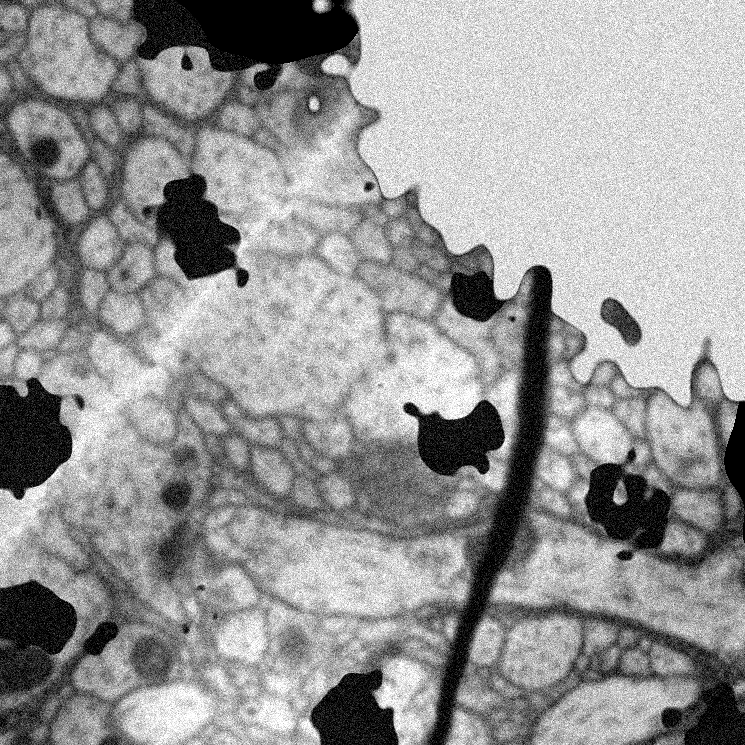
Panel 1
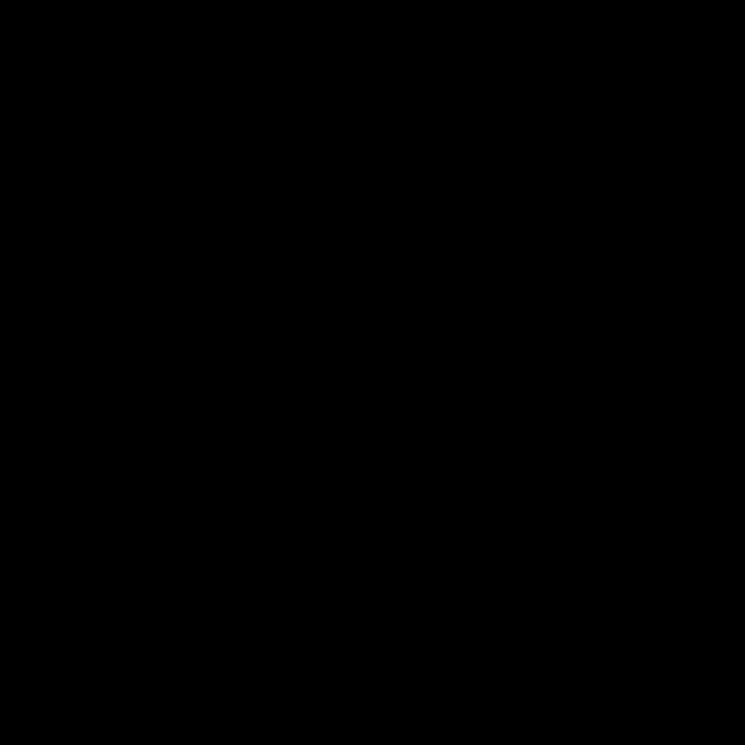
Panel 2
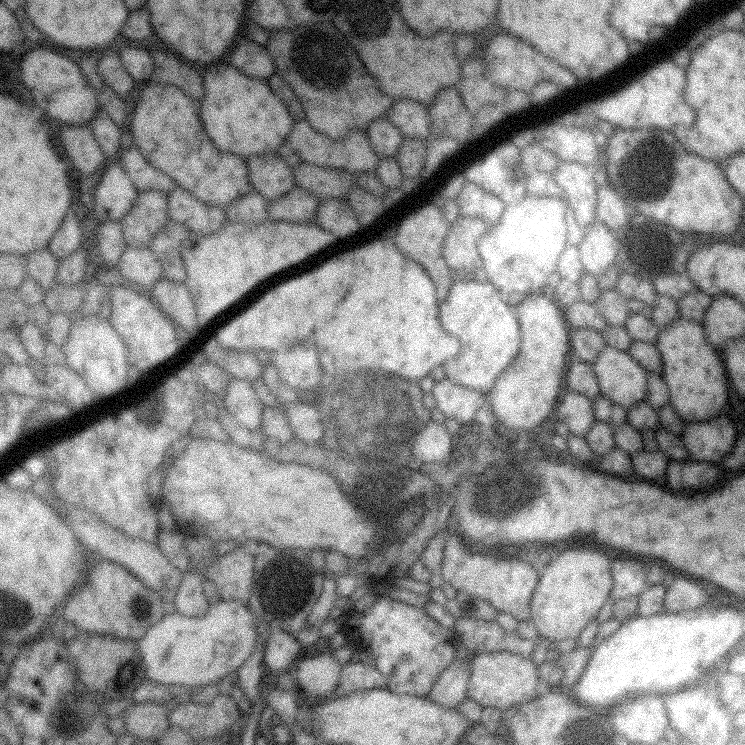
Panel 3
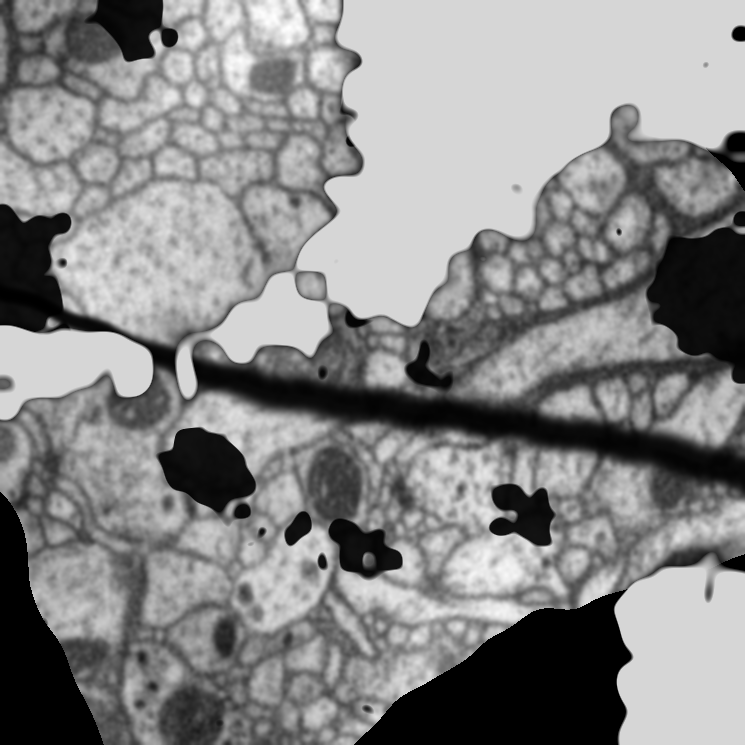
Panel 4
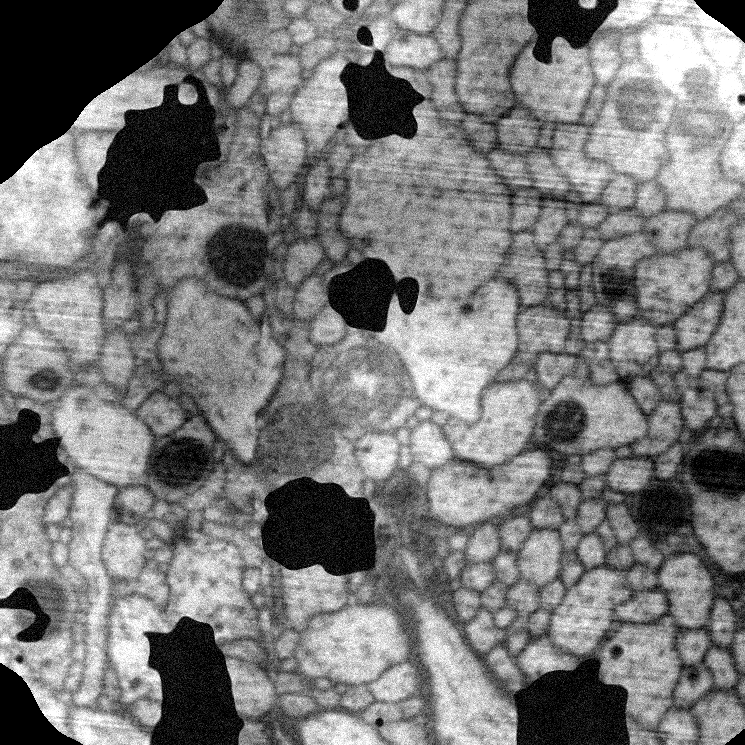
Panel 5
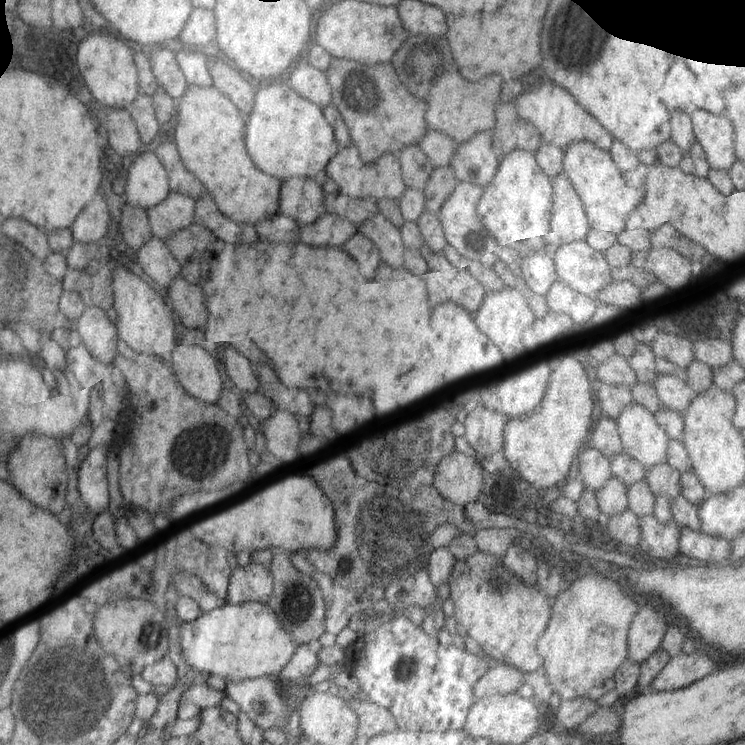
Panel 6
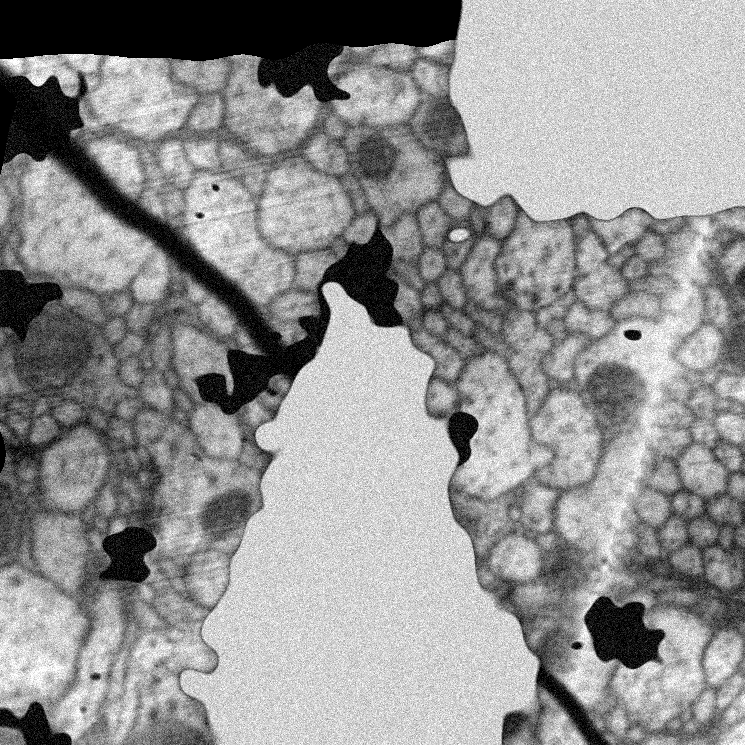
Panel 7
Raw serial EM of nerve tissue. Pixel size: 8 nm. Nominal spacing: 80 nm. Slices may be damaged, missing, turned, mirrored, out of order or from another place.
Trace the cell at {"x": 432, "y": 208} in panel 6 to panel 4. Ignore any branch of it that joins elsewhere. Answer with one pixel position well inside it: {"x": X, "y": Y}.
{"x": 208, "y": 62}

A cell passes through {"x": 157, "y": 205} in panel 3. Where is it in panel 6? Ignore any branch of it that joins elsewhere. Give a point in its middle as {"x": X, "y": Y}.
{"x": 178, "y": 211}

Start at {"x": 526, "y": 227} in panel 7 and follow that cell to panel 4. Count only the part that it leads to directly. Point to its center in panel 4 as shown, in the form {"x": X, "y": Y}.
{"x": 277, "y": 21}

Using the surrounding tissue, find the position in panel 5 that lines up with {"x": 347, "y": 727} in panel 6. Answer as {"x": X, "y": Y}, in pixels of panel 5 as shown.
{"x": 129, "y": 578}

